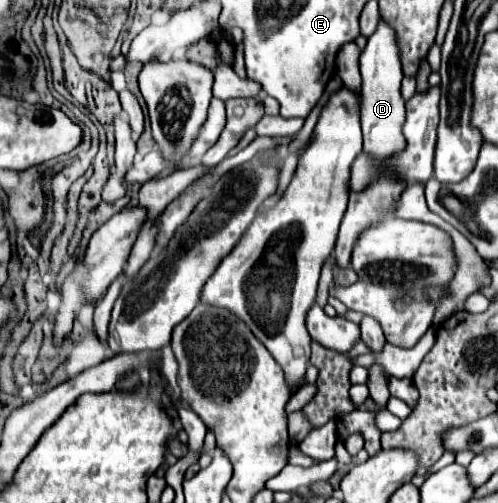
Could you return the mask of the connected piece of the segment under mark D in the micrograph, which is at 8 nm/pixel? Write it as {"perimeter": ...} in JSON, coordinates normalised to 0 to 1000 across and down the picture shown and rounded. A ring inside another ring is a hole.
{"perimeter":[[[771,42],[759,50],[747,74],[723,109],[723,141],[727,141],[727,264],[731,264],[731,304],[739,304],[751,320],[775,320],[779,312],[811,300],[815,276],[807,268],[807,249],[815,237],[811,197],[803,189],[807,133],[803,109],[795,93],[791,58]]]}

